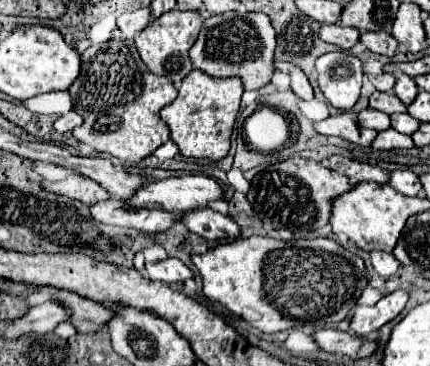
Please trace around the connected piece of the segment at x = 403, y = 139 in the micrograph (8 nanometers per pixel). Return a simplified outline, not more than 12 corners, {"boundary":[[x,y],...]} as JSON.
{"boundary":[[395,129],[379,131],[373,149],[413,147],[413,139]]}

